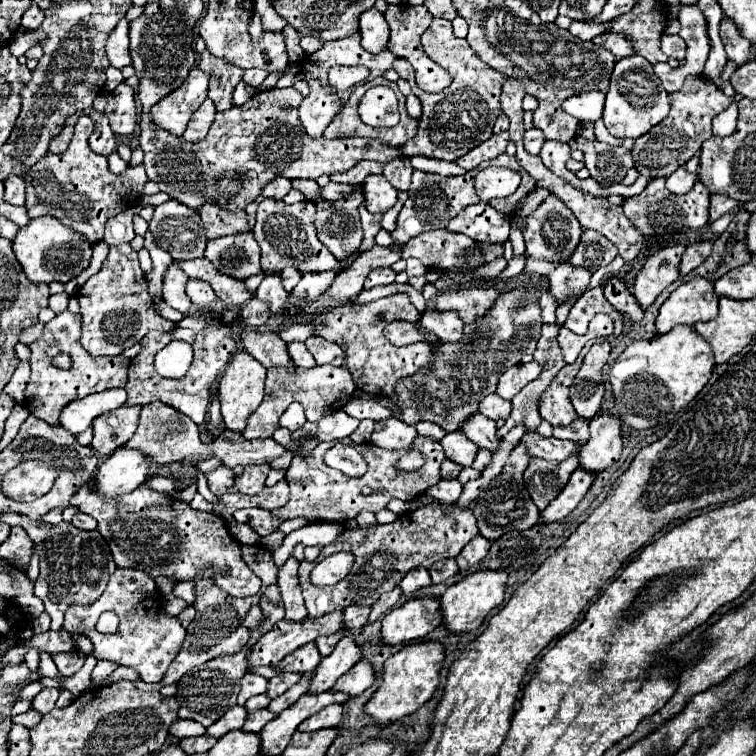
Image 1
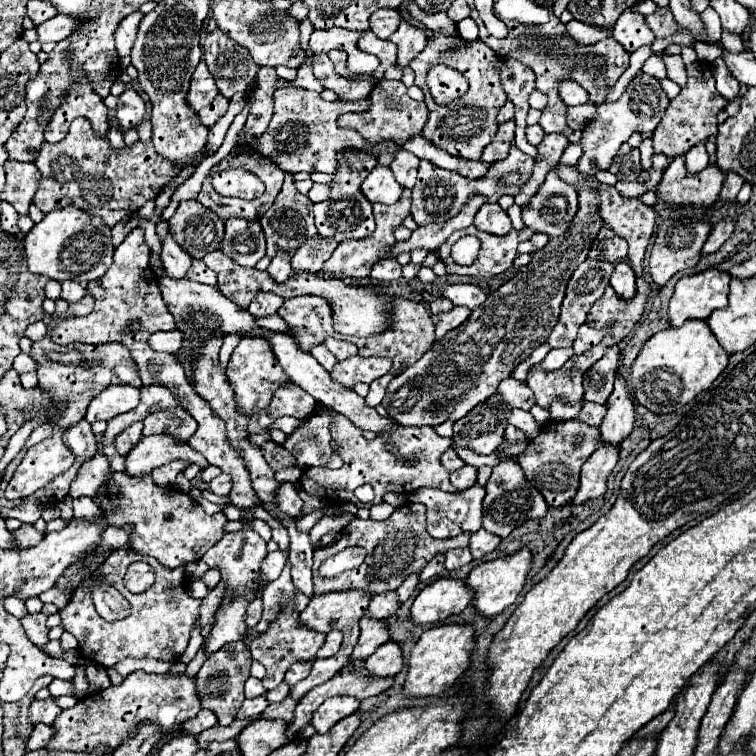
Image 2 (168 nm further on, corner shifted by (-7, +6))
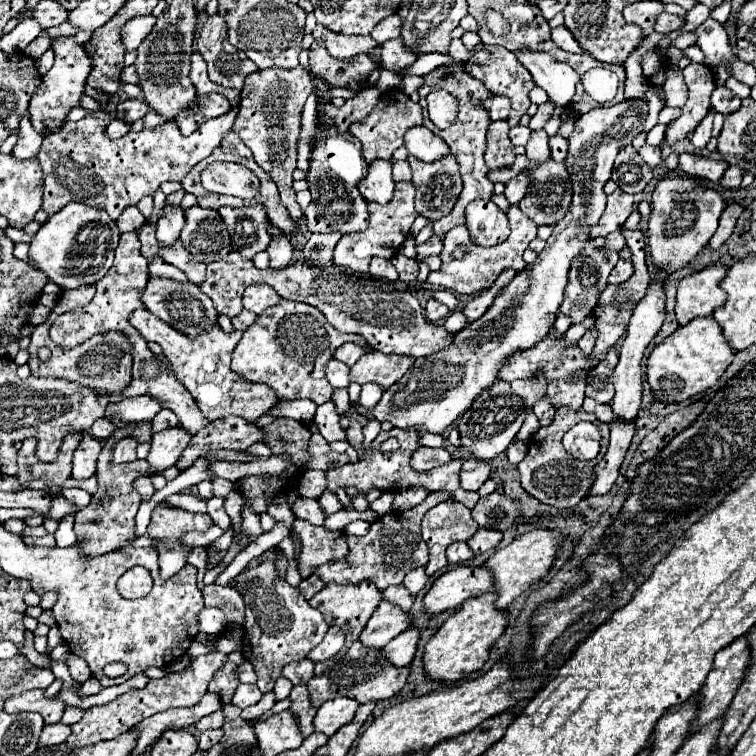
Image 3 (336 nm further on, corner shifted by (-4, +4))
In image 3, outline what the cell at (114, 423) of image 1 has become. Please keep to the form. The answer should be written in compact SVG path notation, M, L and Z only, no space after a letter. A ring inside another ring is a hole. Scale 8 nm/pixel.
M125 437L123 441L119 441L115 445L115 451L113 451L113 461L115 463L127 463L127 461L135 461L137 459L137 445L139 441L135 437Z

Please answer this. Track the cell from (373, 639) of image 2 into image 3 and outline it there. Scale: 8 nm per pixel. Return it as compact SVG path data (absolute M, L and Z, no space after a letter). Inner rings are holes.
M381 601L375 613L369 617L365 629L361 631L359 641L363 641L363 645L369 649L383 649L391 639L395 639L409 627L409 621L409 613L395 609L395 605L387 601Z

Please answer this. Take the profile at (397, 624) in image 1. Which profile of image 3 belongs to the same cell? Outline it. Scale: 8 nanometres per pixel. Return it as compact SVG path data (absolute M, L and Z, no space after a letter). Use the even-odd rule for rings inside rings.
M459 565L443 573L423 597L425 611L429 615L443 613L447 609L461 607L467 599L479 597L491 591L491 573L483 567Z

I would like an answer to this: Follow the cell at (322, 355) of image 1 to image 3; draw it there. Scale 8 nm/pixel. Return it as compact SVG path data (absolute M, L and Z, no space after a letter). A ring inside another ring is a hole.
M345 343L345 345L341 345L341 347L335 349L335 355L333 355L333 357L351 367L351 365L355 365L355 361L357 361L363 353L365 353L365 351L361 349L361 345L357 345L357 343Z

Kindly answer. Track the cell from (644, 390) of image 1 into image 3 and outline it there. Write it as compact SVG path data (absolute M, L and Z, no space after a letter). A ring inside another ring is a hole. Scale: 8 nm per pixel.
M713 317L693 319L685 327L671 333L663 343L653 347L647 357L647 383L657 401L679 403L713 387L731 365L733 355L735 351L727 345L719 323Z

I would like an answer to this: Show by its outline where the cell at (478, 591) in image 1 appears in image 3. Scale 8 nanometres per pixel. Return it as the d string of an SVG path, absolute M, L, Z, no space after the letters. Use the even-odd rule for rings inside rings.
M535 529L525 535L515 537L511 545L497 549L485 561L485 567L493 575L493 591L497 593L497 601L495 601L497 609L507 609L507 605L511 605L513 599L517 599L521 593L525 593L537 579L545 577L545 573L549 571L555 555L557 555L559 543L561 543L561 533L547 531L547 529Z

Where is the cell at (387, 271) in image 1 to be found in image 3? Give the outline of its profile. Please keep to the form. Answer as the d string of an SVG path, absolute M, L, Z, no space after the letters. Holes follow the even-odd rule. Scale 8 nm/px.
M375 259L369 265L369 273L377 279L389 279L389 281L397 281L397 271L393 267L391 261L387 259Z

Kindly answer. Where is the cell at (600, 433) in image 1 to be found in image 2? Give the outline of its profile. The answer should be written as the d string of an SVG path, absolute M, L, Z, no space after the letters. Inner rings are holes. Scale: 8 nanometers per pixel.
M618 373L614 381L614 391L608 397L608 413L600 425L602 441L610 445L620 445L634 427L634 401L630 399L630 389L624 377Z

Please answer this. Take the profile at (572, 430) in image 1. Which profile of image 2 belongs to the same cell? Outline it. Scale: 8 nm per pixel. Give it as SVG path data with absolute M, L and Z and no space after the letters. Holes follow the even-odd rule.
M586 401L584 407L582 407L582 411L580 411L580 415L578 415L578 419L598 427L602 423L604 415L606 415L606 405L598 405L598 403L588 403Z

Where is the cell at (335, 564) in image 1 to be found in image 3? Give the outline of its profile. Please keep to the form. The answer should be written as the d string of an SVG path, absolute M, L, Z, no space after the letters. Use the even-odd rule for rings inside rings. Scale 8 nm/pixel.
M295 519L295 533L299 533L303 545L303 553L299 555L299 573L303 579L311 575L315 565L341 561L349 553L345 535L339 531L327 531L323 527L315 527L309 521Z

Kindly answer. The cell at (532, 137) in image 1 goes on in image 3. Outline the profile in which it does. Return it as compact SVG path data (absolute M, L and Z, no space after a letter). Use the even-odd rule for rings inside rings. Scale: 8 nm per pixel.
M517 125L509 131L509 139L513 141L513 145L527 145L529 137L531 137L531 129L523 125Z

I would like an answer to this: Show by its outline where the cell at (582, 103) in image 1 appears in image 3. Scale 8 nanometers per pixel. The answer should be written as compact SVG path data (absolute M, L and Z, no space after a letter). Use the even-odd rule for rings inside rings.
M519 51L517 59L529 69L535 85L545 89L555 105L567 107L571 103L575 95L575 85L581 77L567 63L559 63L545 53L531 51Z

